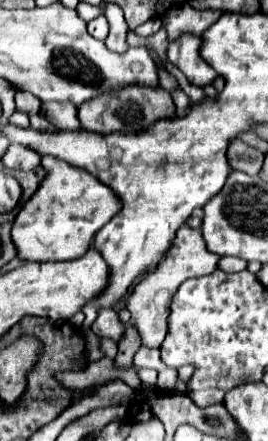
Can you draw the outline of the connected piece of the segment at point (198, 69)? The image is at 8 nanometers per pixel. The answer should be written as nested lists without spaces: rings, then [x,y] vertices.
[[[183,33],[173,43],[169,43],[169,51],[167,51],[169,61],[177,65],[187,75],[187,79],[197,87],[209,85],[217,77],[213,67],[199,55],[201,43],[203,43],[201,35]]]

